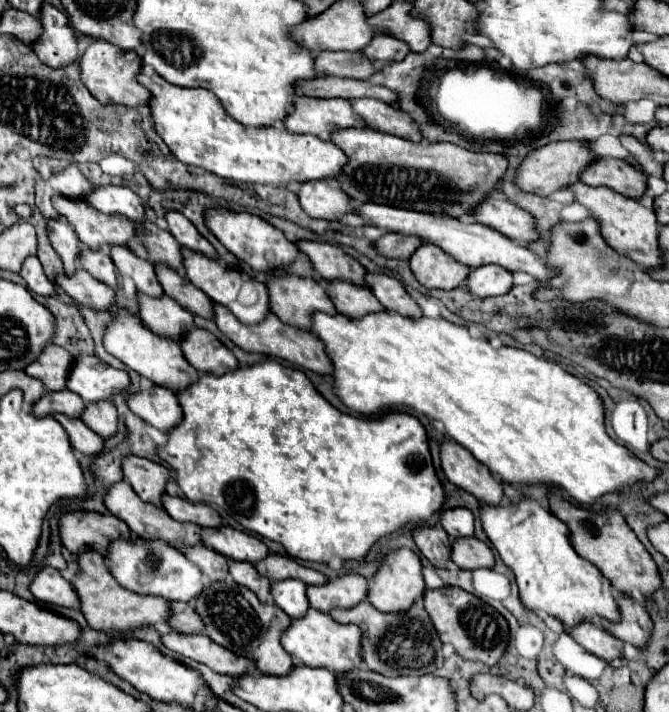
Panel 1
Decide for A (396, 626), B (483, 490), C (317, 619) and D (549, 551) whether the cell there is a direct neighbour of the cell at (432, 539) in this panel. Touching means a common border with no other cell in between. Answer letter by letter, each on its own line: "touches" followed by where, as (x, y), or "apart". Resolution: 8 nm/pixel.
A: apart
B: apart
C: apart
D: apart

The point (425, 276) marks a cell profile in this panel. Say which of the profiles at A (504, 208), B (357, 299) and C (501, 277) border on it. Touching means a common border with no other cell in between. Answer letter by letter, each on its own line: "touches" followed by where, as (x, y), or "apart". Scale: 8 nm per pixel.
A: apart
B: apart
C: touches (467, 276)

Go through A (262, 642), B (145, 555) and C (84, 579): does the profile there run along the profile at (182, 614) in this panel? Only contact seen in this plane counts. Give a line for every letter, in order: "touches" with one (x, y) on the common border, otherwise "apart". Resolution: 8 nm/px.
A: touches (200, 618)
B: touches (183, 602)
C: touches (170, 612)

